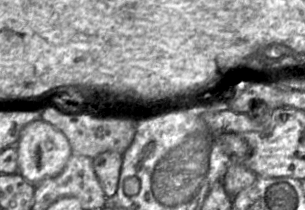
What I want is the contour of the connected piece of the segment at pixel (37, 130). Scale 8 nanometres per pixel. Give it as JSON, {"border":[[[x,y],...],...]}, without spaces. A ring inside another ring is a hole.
{"border":[[[42,119],[27,124],[20,132],[17,149],[17,166],[28,182],[38,184],[46,178],[59,175],[72,155],[72,148],[66,136],[56,127]]]}

